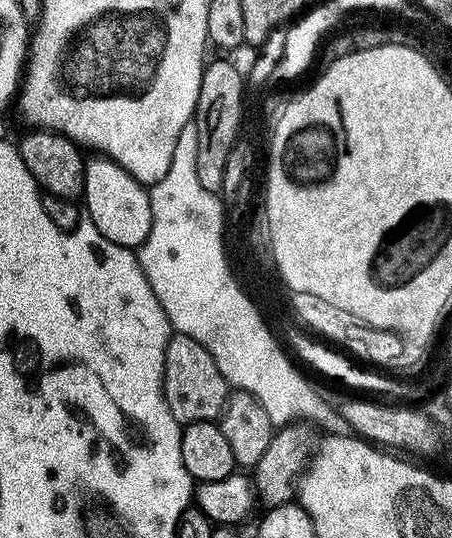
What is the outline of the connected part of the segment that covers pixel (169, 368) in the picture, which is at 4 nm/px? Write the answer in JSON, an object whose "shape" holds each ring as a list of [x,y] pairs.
{"shape":[[[175,332],[166,345],[162,371],[162,394],[166,396],[166,406],[173,409],[174,416],[187,422],[217,422],[226,405],[226,389],[228,382],[224,375],[220,375],[214,356],[196,339]]]}

